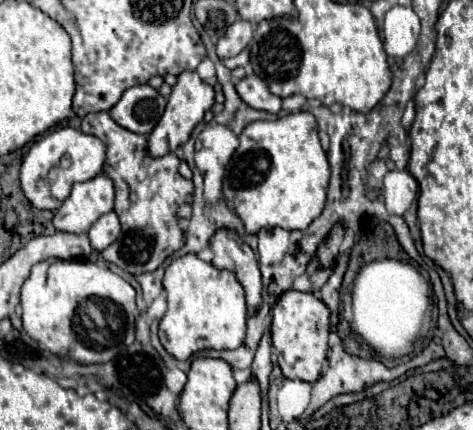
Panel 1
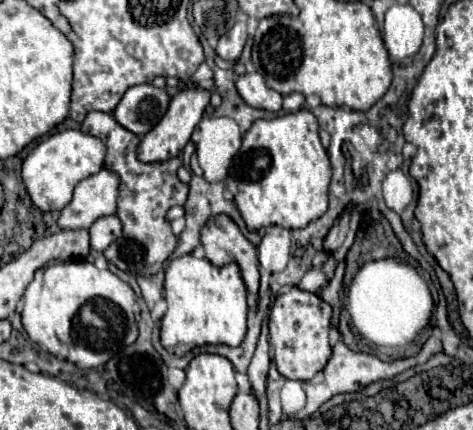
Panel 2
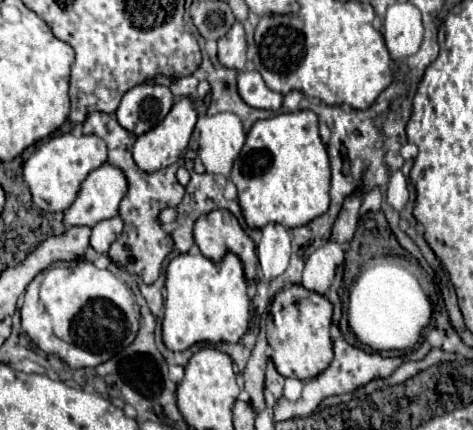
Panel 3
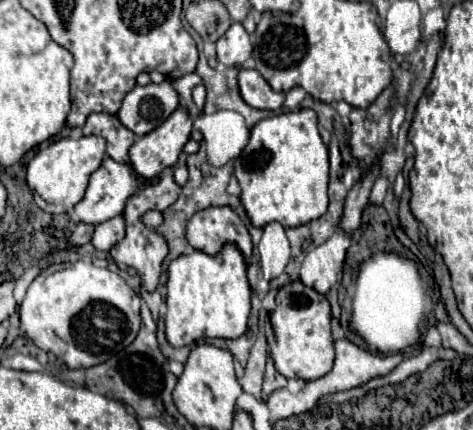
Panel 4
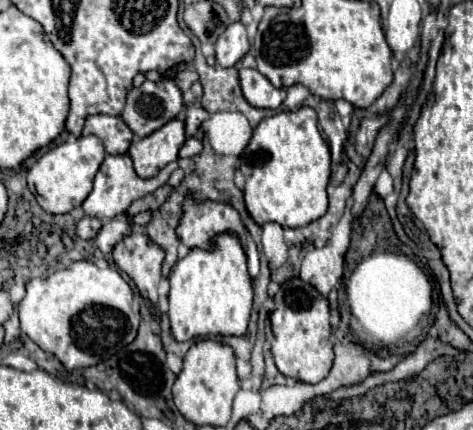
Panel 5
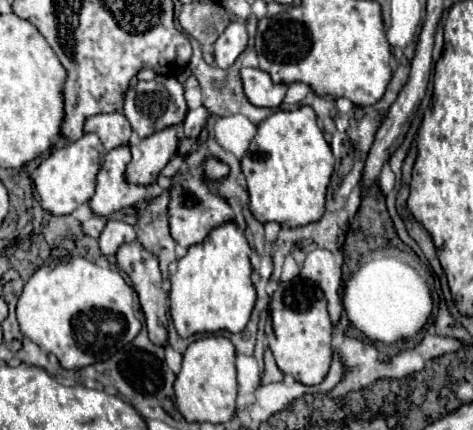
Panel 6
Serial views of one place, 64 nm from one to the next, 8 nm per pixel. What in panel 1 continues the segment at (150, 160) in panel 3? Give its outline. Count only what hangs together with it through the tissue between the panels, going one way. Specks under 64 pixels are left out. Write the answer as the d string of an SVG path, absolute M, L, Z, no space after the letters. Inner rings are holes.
M184 70L178 76L178 82L172 86L172 94L168 98L168 104L160 122L148 136L148 152L152 156L164 156L168 152L174 152L180 144L184 144L190 138L194 126L204 120L204 114L212 106L214 106L214 88L206 84L194 70Z

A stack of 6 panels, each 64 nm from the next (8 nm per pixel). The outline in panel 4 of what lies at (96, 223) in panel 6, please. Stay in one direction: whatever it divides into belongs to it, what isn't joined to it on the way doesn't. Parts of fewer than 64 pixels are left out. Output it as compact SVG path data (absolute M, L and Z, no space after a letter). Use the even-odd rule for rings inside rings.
M76 224L70 232L70 244L72 246L84 246L90 242L92 238L92 232L94 232L94 226L92 224Z

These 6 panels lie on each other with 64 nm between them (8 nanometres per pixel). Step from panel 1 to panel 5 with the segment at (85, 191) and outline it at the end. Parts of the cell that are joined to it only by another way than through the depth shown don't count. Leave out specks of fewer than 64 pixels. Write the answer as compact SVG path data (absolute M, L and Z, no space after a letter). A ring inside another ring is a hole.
M108 154L108 156L104 158L104 162L102 162L98 174L94 176L94 188L92 188L92 192L90 192L88 198L82 202L80 208L84 210L84 216L98 218L98 220L108 220L108 218L120 216L120 214L124 214L124 212L128 210L128 206L130 206L134 200L138 200L138 198L146 196L148 192L154 192L156 188L160 188L162 184L166 184L168 178L170 178L170 174L172 174L176 168L178 168L178 164L172 162L172 164L168 164L164 170L160 170L158 176L144 180L144 178L136 176L136 170L132 168L132 160L130 160L128 154L124 154L124 156L110 156L110 154Z

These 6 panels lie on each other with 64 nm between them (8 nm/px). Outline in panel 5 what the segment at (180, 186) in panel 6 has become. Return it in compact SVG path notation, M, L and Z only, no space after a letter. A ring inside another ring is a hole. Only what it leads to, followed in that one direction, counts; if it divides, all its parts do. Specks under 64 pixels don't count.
M192 198L184 200L184 214L178 224L178 236L188 248L210 250L214 238L220 234L234 234L240 238L246 250L246 228L240 214L230 204L220 202L196 202Z

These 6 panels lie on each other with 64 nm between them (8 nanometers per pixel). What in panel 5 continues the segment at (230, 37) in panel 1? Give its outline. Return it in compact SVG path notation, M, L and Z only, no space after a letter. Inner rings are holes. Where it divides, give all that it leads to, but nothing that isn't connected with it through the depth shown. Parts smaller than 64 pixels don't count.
M232 22L226 32L216 40L216 62L224 68L234 66L250 52L250 42L246 36L246 26L242 22Z

